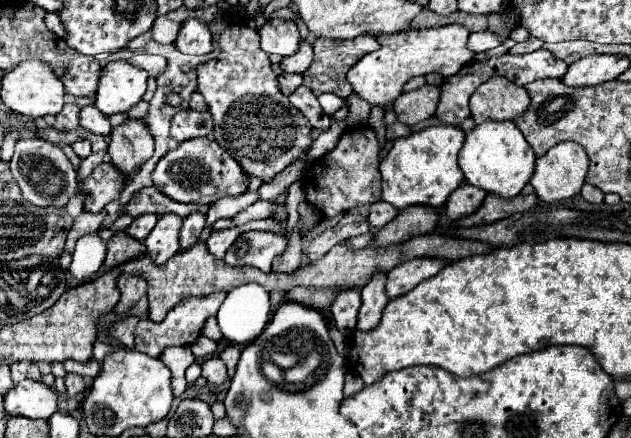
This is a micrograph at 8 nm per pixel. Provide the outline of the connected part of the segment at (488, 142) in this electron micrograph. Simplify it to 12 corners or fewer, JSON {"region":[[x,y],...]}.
{"region":[[488,120],[466,134],[466,182],[514,198],[536,156],[514,122]]}

